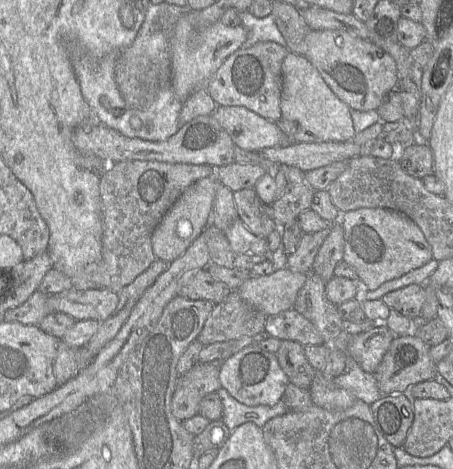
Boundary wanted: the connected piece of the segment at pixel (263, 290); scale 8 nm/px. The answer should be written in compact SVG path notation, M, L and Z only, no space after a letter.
M287 267L266 276L250 276L237 289L250 305L267 316L276 315L294 307L298 292L308 273L299 273Z

